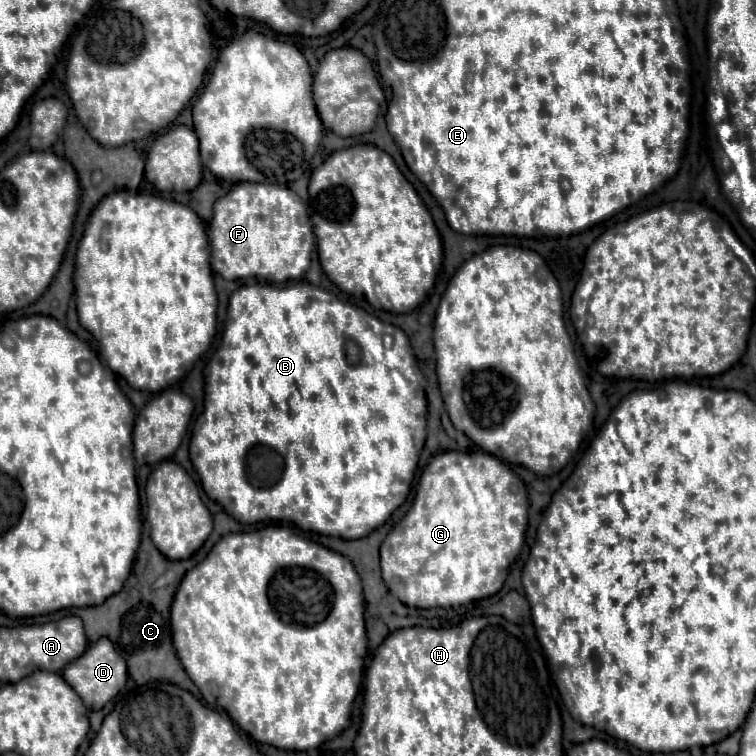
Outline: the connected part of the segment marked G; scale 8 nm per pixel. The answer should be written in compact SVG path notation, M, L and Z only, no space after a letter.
M443 452L437 454L429 466L425 468L425 472L421 474L419 480L419 488L415 494L415 500L409 508L409 512L405 514L405 518L387 534L387 538L381 544L381 574L383 574L383 582L387 584L389 592L399 598L403 604L411 606L411 608L455 608L455 606L463 606L469 604L473 600L481 600L487 596L493 596L501 590L511 564L515 562L515 558L521 552L523 540L525 540L525 528L527 528L527 490L523 486L523 482L511 472L511 468L507 464L503 464L499 458L487 454L487 452Z

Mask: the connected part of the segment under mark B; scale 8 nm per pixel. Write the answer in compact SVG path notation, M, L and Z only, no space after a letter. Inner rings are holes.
M291 282L291 284L285 284L285 286L273 286L273 284L253 284L253 286L243 286L243 290L235 290L229 298L229 306L227 306L227 326L225 326L225 332L223 332L223 338L221 338L221 346L219 350L213 354L207 370L205 370L205 410L203 414L197 418L195 426L193 426L193 438L191 438L191 444L189 444L189 452L191 452L191 462L201 478L201 484L203 484L203 490L207 492L207 496L215 502L219 502L227 514L231 514L235 520L239 522L245 522L245 524L255 524L263 521L275 521L275 522L288 522L288 524L295 525L301 530L309 530L309 532L317 532L317 534L327 534L327 536L337 536L337 538L343 538L343 540L357 540L357 538L365 538L369 536L375 528L379 528L381 524L387 522L387 518L393 514L393 510L397 510L405 500L407 500L407 494L411 490L411 482L413 482L413 476L415 476L415 468L417 468L417 462L419 462L419 452L425 444L425 414L427 414L427 400L425 400L425 386L426 380L417 366L417 360L415 360L415 354L413 354L413 348L409 344L409 338L405 336L405 332L401 328L395 327L392 324L388 324L379 318L361 310L361 308L340 299L335 294L325 292L313 284L307 284L307 282ZM353 342L357 346L357 354L359 354L359 360L355 364L349 364L347 360L347 344Z

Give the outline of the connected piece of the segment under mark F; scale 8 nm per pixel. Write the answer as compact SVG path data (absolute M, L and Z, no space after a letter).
M241 182L215 202L209 244L211 268L225 280L259 278L283 284L305 276L315 248L315 234L307 206L293 190L277 184Z

